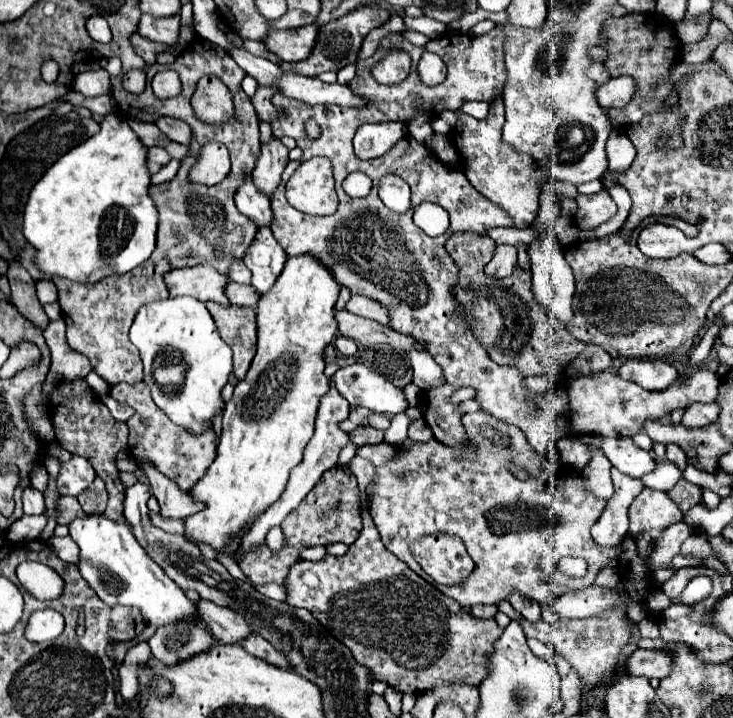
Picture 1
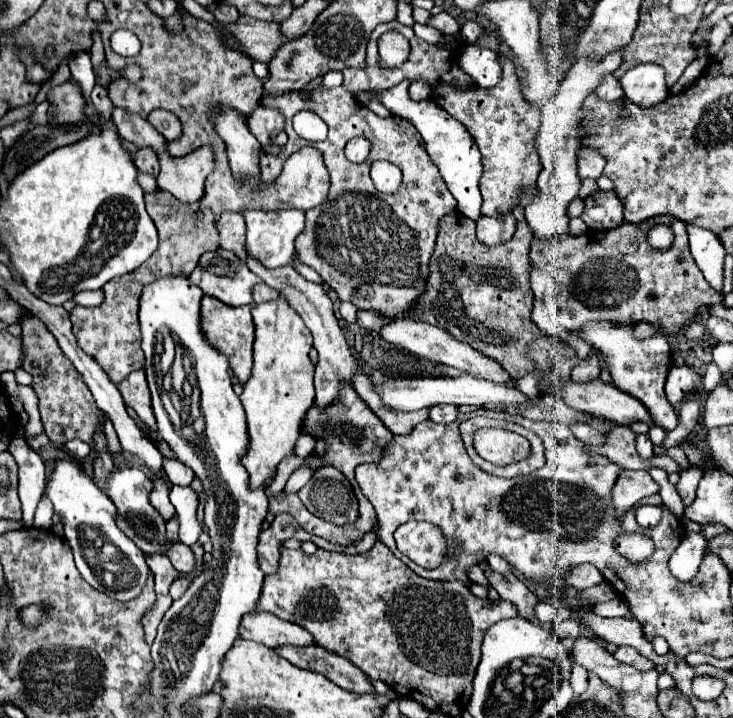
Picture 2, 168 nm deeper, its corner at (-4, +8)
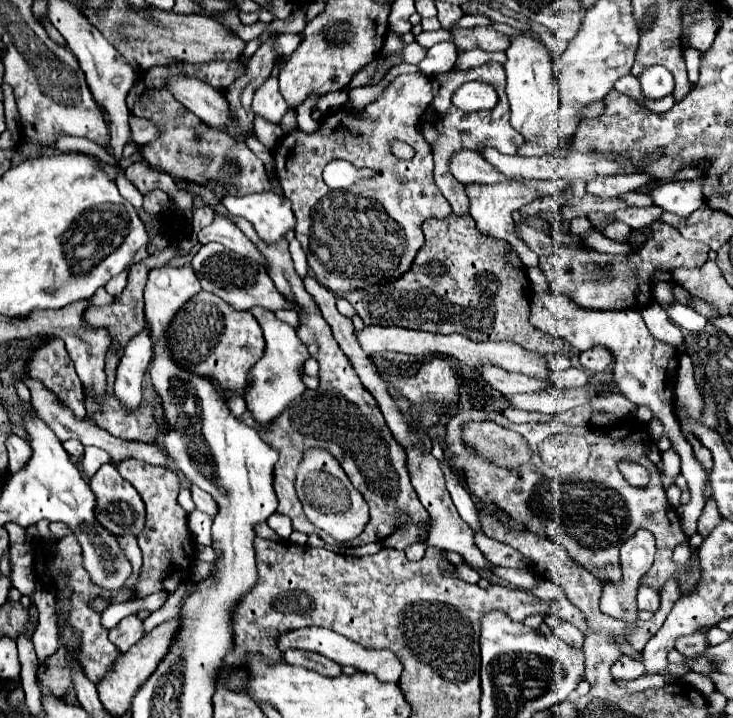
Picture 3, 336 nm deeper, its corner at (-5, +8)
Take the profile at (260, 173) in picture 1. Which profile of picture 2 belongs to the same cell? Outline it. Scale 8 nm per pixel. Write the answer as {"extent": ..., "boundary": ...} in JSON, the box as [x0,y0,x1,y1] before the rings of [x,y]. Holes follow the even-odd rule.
{"extent":[248,105,284,147],"boundary":[[[260,105],[258,111],[254,111],[254,115],[248,119],[248,127],[250,133],[260,141],[260,145],[266,147],[284,129],[284,119],[282,115],[278,115],[278,111],[268,111]]]}

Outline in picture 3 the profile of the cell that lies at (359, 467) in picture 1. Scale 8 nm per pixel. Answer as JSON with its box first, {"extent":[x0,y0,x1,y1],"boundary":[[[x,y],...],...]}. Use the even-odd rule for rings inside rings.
{"extent":[215,205,429,547],"boundary":[[[223,205],[215,207],[215,213],[227,217],[227,219],[233,219],[235,225],[253,241],[253,245],[259,249],[259,253],[267,261],[267,269],[269,269],[273,283],[279,287],[279,291],[283,291],[283,295],[291,295],[291,299],[299,299],[299,303],[307,303],[307,307],[311,307],[311,315],[299,313],[301,325],[297,329],[297,335],[303,339],[303,343],[307,343],[311,357],[315,357],[319,361],[319,379],[321,379],[319,387],[315,391],[307,389],[301,397],[291,401],[283,409],[283,413],[277,415],[267,425],[259,425],[253,419],[249,409],[239,417],[239,421],[253,427],[259,433],[259,437],[279,453],[279,461],[275,463],[275,471],[273,471],[273,487],[275,487],[275,495],[279,499],[277,511],[283,515],[289,515],[293,519],[295,531],[301,531],[305,535],[319,533],[319,537],[325,543],[333,543],[333,539],[325,531],[319,531],[305,517],[301,502],[295,493],[295,471],[299,465],[299,457],[303,457],[303,451],[307,447],[323,447],[333,457],[339,459],[339,463],[345,469],[345,473],[349,475],[351,483],[355,485],[355,489],[359,489],[363,493],[367,505],[371,507],[371,523],[365,527],[365,531],[359,537],[355,537],[353,541],[347,541],[345,543],[347,547],[359,547],[365,543],[383,541],[395,529],[399,529],[403,523],[427,525],[429,515],[427,515],[427,511],[423,511],[423,505],[419,503],[417,493],[411,487],[409,471],[407,471],[407,463],[405,463],[407,461],[405,451],[391,435],[373,395],[359,381],[355,369],[351,367],[351,363],[343,355],[343,351],[339,349],[329,325],[321,317],[321,312],[315,307],[313,299],[303,291],[303,281],[295,273],[291,253],[287,249],[289,243],[285,239],[281,239],[279,243],[271,243],[271,245],[263,243],[263,239],[259,239],[259,235],[255,235],[255,229],[251,227],[251,223],[247,223],[247,219],[231,215]]]}

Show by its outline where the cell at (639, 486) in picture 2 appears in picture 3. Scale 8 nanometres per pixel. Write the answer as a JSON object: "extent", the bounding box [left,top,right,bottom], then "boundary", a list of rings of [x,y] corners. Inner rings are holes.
{"extent":[663,449,681,485],"boundary":[[[667,449],[663,453],[663,477],[665,477],[665,485],[671,485],[675,481],[675,477],[679,475],[681,471],[681,461],[679,461],[679,455],[675,449]]]}

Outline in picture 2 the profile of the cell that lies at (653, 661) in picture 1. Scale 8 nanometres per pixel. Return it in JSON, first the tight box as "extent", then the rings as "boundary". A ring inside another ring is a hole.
{"extent":[614,647,654,671],"boundary":[[[618,647],[614,657],[620,661],[620,663],[626,663],[626,665],[632,665],[640,671],[646,671],[646,669],[654,669],[654,663],[650,659],[646,659],[644,655],[640,655],[634,647]]]}

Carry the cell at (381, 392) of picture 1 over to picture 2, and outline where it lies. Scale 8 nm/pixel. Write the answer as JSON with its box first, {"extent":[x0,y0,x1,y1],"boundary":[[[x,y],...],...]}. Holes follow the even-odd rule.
{"extent":[372,377,526,411],"boundary":[[[428,377],[428,379],[384,379],[380,383],[372,385],[374,393],[382,399],[382,403],[390,409],[396,411],[418,411],[424,407],[434,407],[438,403],[456,403],[456,405],[484,405],[488,401],[494,403],[526,403],[526,397],[518,391],[518,389],[508,389],[504,385],[492,383],[492,381],[484,381],[484,379],[476,379],[476,377]]]}

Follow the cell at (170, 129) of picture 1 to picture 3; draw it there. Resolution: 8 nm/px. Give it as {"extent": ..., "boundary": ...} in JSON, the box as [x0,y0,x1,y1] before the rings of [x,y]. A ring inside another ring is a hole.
{"extent":[129,115,155,147],"boundary":[[[131,115],[129,117],[129,129],[131,129],[131,141],[137,147],[143,147],[151,139],[155,139],[155,127],[151,127],[151,123],[147,123],[147,119],[139,119],[139,117]]]}

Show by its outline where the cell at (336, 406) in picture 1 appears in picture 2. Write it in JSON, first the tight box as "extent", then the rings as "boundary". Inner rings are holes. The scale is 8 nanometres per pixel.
{"extent":[248,257,358,409],"boundary":[[[248,257],[248,267],[254,271],[266,285],[278,291],[286,291],[286,297],[290,299],[290,305],[302,315],[306,327],[312,331],[314,347],[318,351],[318,363],[316,363],[316,375],[314,375],[314,387],[316,387],[316,405],[320,409],[326,409],[328,405],[336,403],[340,397],[340,389],[344,385],[352,385],[358,367],[358,361],[354,359],[350,345],[338,325],[338,319],[332,313],[332,303],[328,295],[324,293],[322,285],[316,285],[312,281],[306,281],[294,267],[280,267],[278,271],[266,271],[264,267],[258,267],[254,259]]]}

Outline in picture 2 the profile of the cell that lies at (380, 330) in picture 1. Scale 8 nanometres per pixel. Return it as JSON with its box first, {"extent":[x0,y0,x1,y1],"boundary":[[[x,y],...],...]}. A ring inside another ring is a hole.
{"extent":[378,319,510,383],"boundary":[[[408,319],[408,321],[392,321],[392,323],[386,323],[378,331],[378,335],[382,339],[386,339],[388,343],[402,345],[408,351],[426,357],[428,361],[440,361],[440,363],[446,363],[450,367],[456,367],[456,369],[462,369],[462,371],[470,371],[470,373],[474,373],[478,377],[484,377],[488,381],[494,381],[494,383],[506,383],[506,381],[510,381],[510,375],[494,359],[490,359],[490,357],[474,351],[470,345],[454,339],[448,331],[444,331],[440,327],[432,327],[428,323],[414,321],[414,319]]]}

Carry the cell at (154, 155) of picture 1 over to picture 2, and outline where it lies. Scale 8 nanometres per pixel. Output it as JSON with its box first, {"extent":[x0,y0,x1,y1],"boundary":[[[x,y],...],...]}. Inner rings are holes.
{"extent":[134,147,160,177],"boundary":[[[142,147],[142,149],[138,149],[136,155],[134,155],[134,163],[136,163],[138,171],[150,173],[150,175],[154,175],[154,177],[156,177],[158,171],[160,171],[158,157],[156,157],[156,153],[154,153],[152,147]]]}

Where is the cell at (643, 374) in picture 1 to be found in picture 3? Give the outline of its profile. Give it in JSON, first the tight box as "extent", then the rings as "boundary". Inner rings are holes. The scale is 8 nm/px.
{"extent":[529,291,707,537],"boundary":[[[549,291],[549,293],[535,293],[529,303],[529,323],[543,331],[551,333],[557,339],[567,341],[579,351],[591,349],[595,345],[605,345],[613,357],[613,377],[619,387],[619,391],[633,401],[635,405],[647,405],[651,407],[653,415],[663,423],[667,437],[673,443],[673,449],[681,455],[681,475],[687,479],[691,501],[681,507],[681,525],[683,533],[687,537],[693,537],[697,533],[697,519],[701,517],[701,511],[705,507],[705,479],[707,473],[703,467],[699,467],[697,459],[693,457],[691,445],[687,443],[677,413],[675,413],[675,379],[677,379],[677,365],[679,365],[679,353],[675,347],[661,343],[651,337],[641,313],[637,309],[623,309],[623,311],[591,311],[585,307],[579,307],[573,303],[567,295]]]}

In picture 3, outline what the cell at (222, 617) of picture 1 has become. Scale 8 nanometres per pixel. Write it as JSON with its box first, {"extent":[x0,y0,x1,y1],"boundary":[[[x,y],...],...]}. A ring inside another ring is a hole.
{"extent":[279,627,403,681],"boundary":[[[311,627],[311,629],[299,629],[299,631],[291,631],[289,635],[283,635],[279,637],[279,649],[281,651],[287,651],[287,649],[305,649],[305,651],[317,651],[329,659],[333,659],[335,663],[339,665],[351,665],[359,671],[367,671],[367,673],[373,673],[377,675],[379,679],[383,681],[397,681],[401,677],[401,671],[403,671],[403,665],[399,661],[399,657],[389,651],[389,649],[365,649],[361,647],[359,643],[343,637],[343,635],[337,635],[335,631],[331,629],[319,629],[319,627]]]}

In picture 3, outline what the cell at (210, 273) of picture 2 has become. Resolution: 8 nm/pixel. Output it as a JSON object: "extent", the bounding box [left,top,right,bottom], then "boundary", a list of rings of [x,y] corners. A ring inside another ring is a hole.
{"extent":[191,243,297,311],"boundary":[[[209,243],[203,245],[195,257],[191,259],[191,265],[195,269],[197,279],[201,281],[203,291],[209,291],[213,295],[219,295],[221,299],[225,299],[231,307],[241,309],[241,311],[249,311],[251,307],[259,305],[263,309],[293,309],[297,311],[297,303],[287,301],[275,287],[275,283],[271,281],[271,277],[267,275],[267,269],[261,267],[257,261],[243,257],[243,255],[235,255],[233,251],[227,251],[227,247],[219,245],[219,243]]]}

